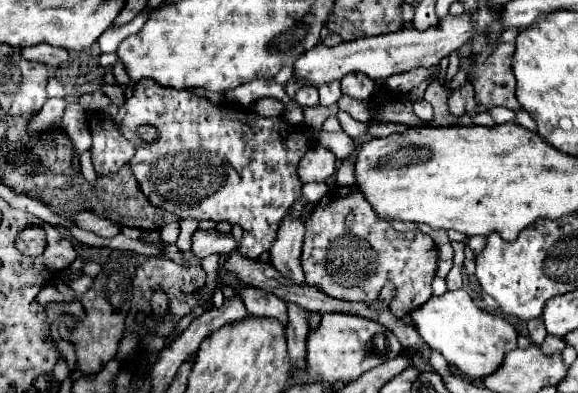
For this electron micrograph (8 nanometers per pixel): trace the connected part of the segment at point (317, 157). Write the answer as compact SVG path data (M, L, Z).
M312 147L298 163L298 177L302 183L326 181L336 171L336 157L326 147Z

